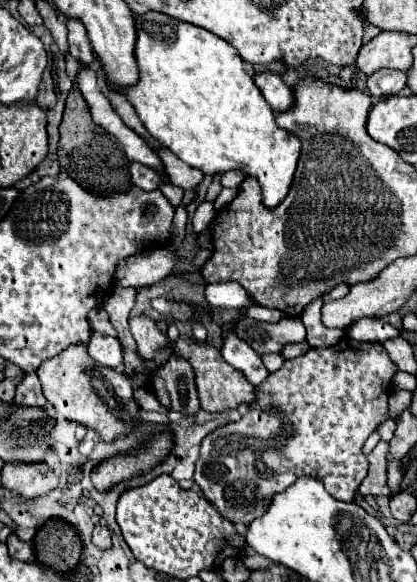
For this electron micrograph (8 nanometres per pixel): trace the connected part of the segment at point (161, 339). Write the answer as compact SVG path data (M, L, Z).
M148 315L130 317L130 331L136 339L138 355L142 359L158 359L162 363L168 359L168 337L158 331L156 323Z

